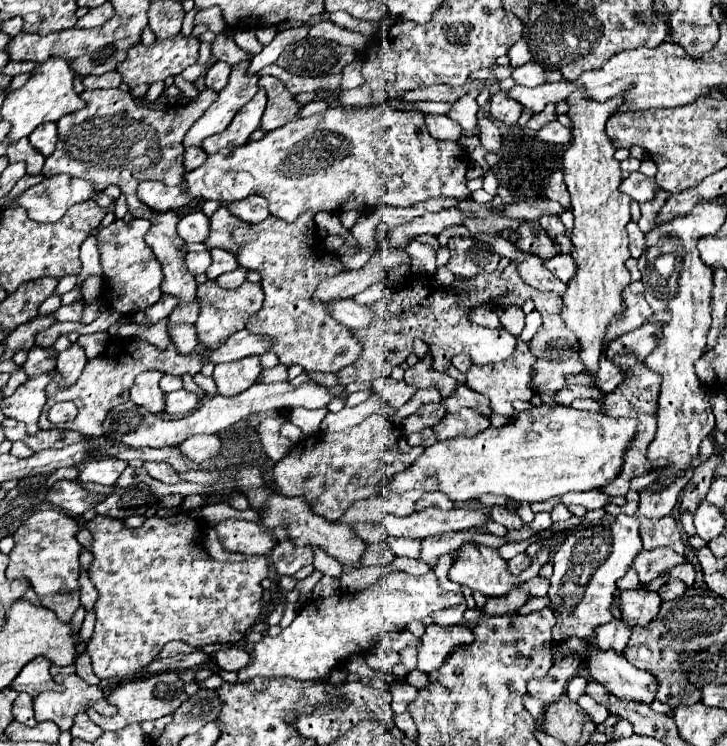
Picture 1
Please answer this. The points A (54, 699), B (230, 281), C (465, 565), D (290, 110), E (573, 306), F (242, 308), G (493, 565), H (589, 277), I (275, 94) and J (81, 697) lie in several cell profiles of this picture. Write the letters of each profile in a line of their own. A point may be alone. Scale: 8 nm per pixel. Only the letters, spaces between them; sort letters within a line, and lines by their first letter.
A J
B
C G
D I
E H
F

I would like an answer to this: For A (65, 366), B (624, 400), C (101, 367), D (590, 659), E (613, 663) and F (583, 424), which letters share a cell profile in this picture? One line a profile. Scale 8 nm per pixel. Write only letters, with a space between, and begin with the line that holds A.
A
B
C
D E
F

